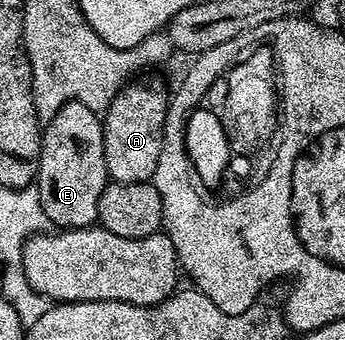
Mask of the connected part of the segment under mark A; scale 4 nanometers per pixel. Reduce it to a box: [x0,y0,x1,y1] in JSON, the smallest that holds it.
[103,83,169,183]

